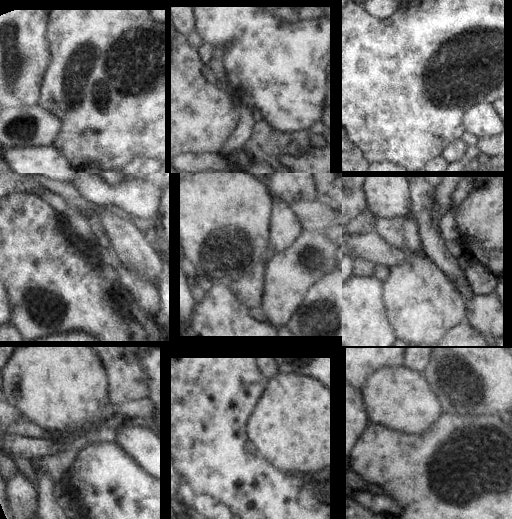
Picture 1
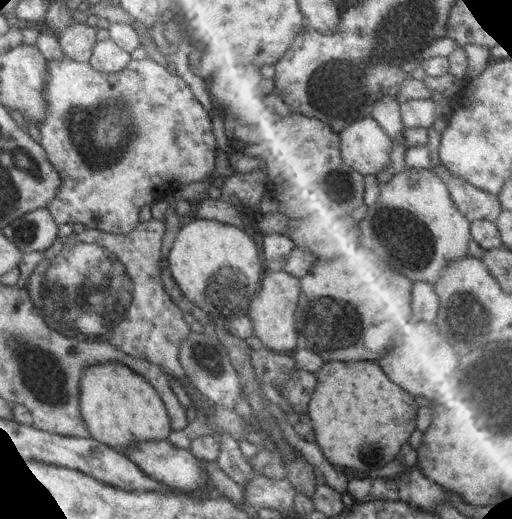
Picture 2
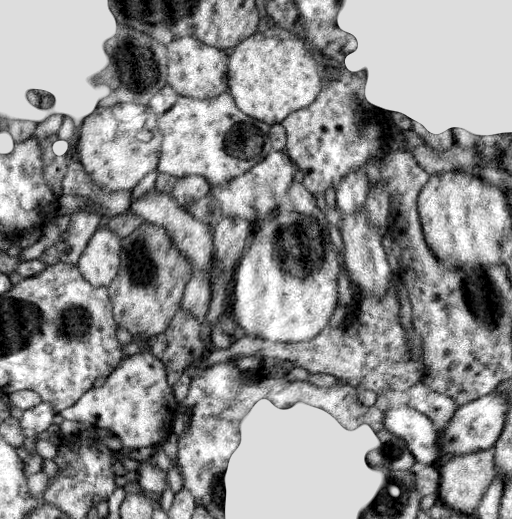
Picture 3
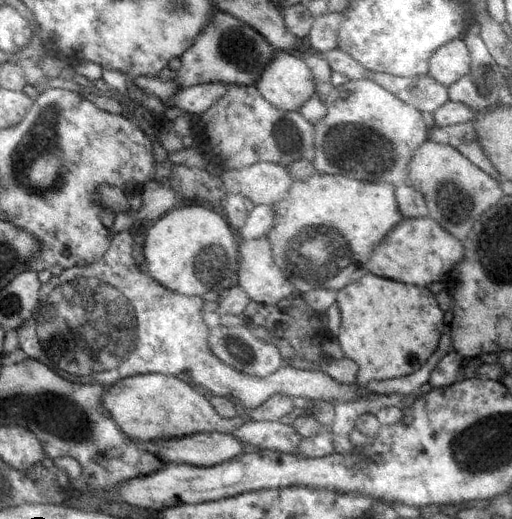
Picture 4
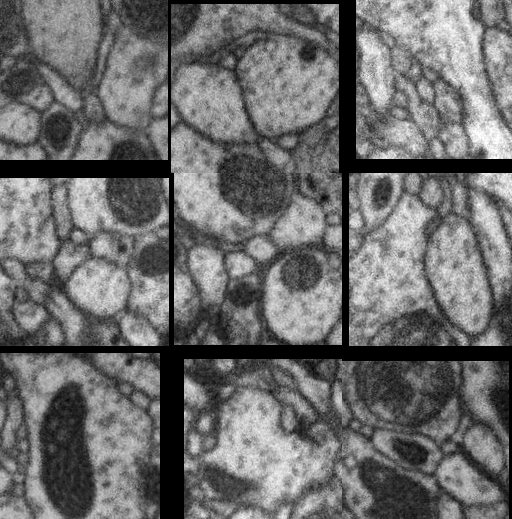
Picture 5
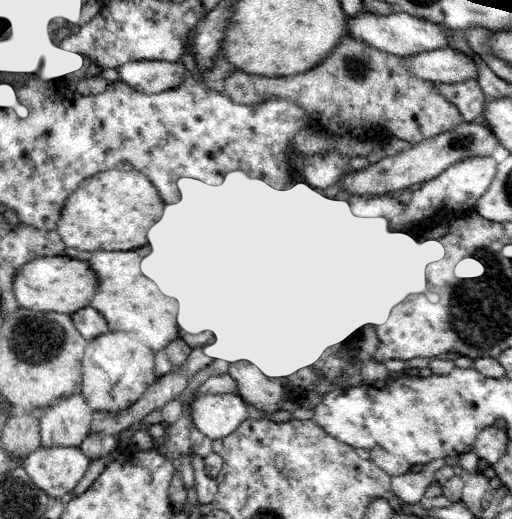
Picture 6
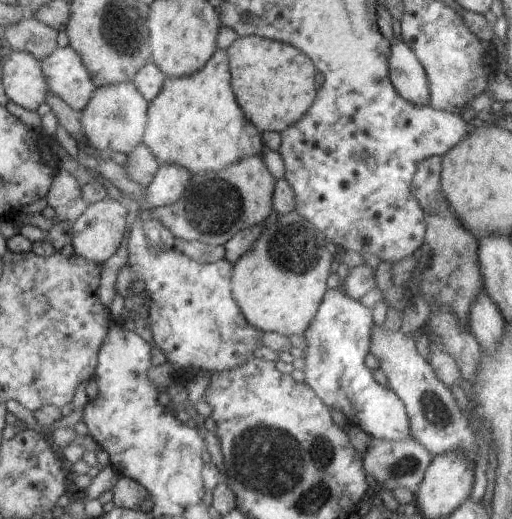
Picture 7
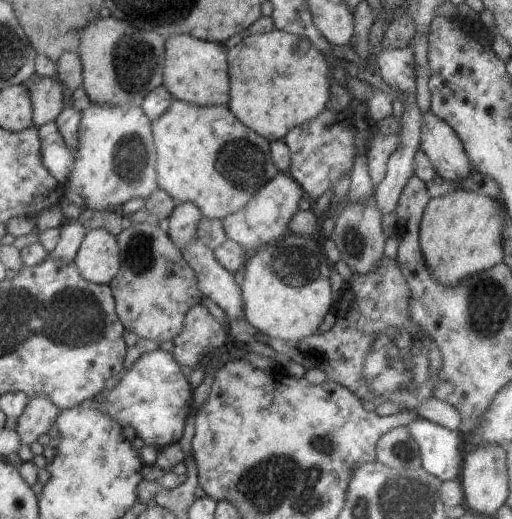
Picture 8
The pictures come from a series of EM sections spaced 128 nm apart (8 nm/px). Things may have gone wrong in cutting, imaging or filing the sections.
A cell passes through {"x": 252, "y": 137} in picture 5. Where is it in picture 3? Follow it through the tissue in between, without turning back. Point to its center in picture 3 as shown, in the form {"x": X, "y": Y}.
{"x": 198, "y": 72}

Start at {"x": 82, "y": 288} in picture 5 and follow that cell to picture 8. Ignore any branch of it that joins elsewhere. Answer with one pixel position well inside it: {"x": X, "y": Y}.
{"x": 100, "y": 256}

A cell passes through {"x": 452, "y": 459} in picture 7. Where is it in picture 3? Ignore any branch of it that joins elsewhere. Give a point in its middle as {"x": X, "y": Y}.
{"x": 475, "y": 426}

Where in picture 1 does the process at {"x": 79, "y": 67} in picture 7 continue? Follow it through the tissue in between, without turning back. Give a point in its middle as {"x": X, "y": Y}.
{"x": 485, "y": 313}

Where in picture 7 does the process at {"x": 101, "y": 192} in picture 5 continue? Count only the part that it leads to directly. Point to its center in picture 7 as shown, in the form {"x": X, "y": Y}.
{"x": 114, "y": 120}

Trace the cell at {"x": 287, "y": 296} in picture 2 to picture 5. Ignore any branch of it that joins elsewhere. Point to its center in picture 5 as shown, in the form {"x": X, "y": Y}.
{"x": 302, "y": 224}

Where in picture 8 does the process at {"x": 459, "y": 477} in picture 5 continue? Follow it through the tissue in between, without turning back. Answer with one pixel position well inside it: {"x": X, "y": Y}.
{"x": 440, "y": 449}

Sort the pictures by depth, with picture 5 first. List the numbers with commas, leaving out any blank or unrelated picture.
5, 4, 2, 8, 3, 1, 6, 7

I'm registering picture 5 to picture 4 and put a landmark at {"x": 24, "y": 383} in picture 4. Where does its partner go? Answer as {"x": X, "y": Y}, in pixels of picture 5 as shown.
{"x": 477, "y": 411}

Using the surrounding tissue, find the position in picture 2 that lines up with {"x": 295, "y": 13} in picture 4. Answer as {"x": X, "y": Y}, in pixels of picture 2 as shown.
{"x": 395, "y": 81}

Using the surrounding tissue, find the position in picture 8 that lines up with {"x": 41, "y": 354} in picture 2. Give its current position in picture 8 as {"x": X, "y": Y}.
{"x": 478, "y": 342}

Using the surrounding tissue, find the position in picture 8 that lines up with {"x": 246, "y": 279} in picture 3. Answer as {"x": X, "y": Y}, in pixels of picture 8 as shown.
{"x": 245, "y": 287}

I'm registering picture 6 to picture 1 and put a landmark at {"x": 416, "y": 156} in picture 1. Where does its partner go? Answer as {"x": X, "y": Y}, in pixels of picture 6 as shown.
{"x": 230, "y": 454}

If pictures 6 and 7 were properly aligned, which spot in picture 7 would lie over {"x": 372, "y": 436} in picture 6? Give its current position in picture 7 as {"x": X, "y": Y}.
{"x": 112, "y": 392}

